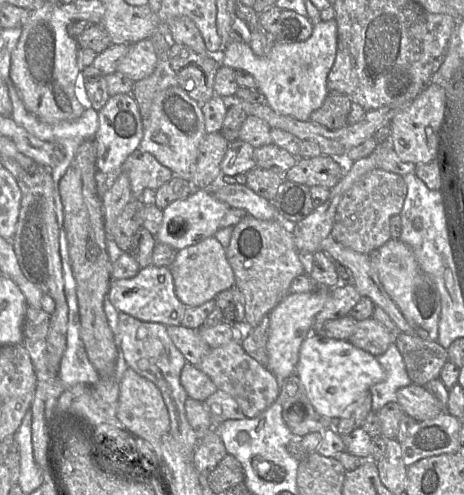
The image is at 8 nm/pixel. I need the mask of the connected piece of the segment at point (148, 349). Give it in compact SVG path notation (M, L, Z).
M119 313L118 326L121 347L129 368L154 383L160 390L170 418L170 433L179 444L180 451L193 463L195 430L185 413L188 395L181 385L180 374L186 364L182 353L176 348L167 333L167 326L160 323L143 322L126 313Z

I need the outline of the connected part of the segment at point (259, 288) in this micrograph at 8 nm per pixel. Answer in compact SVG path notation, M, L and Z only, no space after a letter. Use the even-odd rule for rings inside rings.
M248 215L234 226L225 251L235 276L235 286L245 300L244 328L257 326L289 293L293 279L304 273L291 227L280 219L260 220Z

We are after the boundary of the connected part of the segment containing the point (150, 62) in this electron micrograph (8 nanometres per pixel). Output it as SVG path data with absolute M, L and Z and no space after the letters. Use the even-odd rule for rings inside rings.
M149 38L130 45L127 54L118 64L117 71L137 82L149 77L155 70L157 56Z

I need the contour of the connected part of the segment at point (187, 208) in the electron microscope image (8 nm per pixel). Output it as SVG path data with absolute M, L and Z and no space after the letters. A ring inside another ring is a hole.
M194 189L186 199L176 200L163 210L163 220L155 235L156 241L167 244L176 251L195 245L214 236L229 208L226 203L216 199L210 189Z

